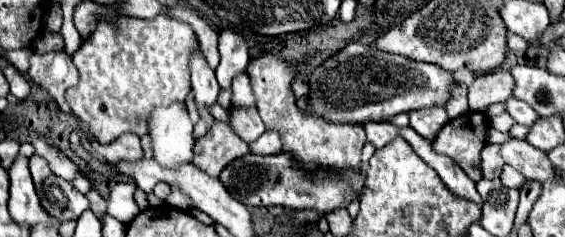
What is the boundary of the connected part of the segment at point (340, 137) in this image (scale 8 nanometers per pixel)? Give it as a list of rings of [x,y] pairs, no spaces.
[[[264,53],[256,59],[252,59],[250,67],[246,69],[250,75],[254,95],[258,99],[256,107],[260,111],[262,121],[268,129],[276,129],[282,137],[282,151],[288,151],[294,155],[296,161],[300,161],[306,169],[312,165],[318,167],[354,167],[360,169],[360,151],[366,143],[366,135],[362,131],[362,125],[350,127],[350,125],[332,125],[324,119],[312,117],[306,111],[300,111],[296,107],[296,99],[290,89],[290,81],[294,77],[294,67],[290,63],[284,63],[276,55]]]

